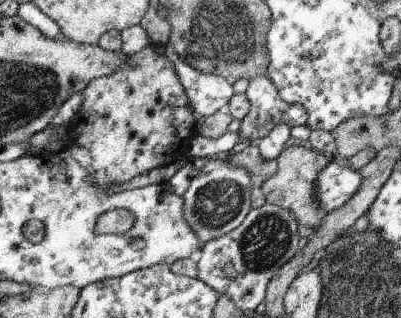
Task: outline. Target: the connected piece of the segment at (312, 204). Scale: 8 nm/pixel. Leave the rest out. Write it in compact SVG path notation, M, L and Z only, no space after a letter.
M290 146L285 148L276 162L277 172L261 185L265 201L290 211L298 225L318 231L326 212L319 210L321 206L316 195L317 175L331 162L330 158L308 146Z

